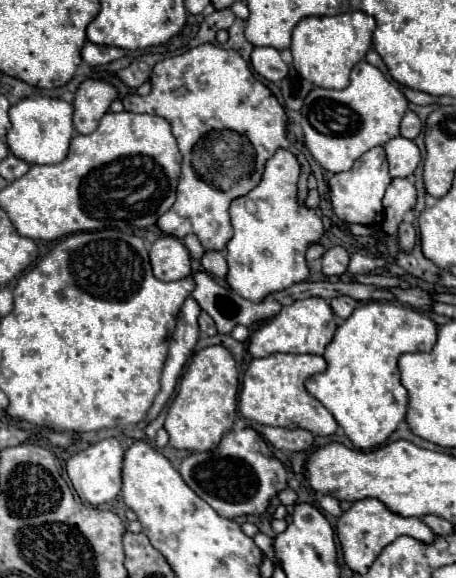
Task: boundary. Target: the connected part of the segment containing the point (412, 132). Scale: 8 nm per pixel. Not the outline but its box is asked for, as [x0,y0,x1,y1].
[400,111,422,139]

